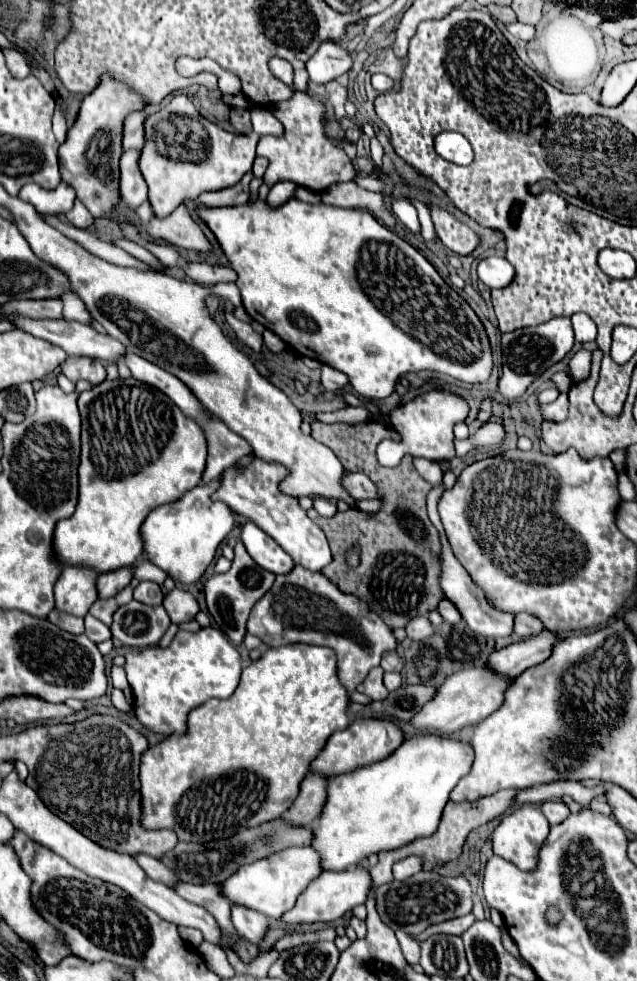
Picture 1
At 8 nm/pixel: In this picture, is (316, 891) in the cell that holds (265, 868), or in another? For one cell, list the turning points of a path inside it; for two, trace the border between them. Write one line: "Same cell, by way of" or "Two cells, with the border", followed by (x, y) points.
Two cells, with the border (279, 919), (286, 911), (294, 907), (298, 895), (304, 891), (312, 879), (320, 875), (321, 870)

